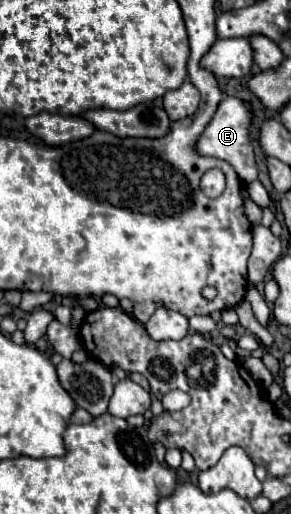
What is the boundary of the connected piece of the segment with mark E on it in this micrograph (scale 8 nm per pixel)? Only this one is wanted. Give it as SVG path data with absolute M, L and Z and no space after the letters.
M228 96L218 104L218 110L214 112L212 120L208 122L208 126L204 128L204 132L198 136L196 142L196 152L202 156L212 156L212 158L220 158L226 160L236 174L240 176L240 180L244 184L250 184L258 178L258 170L256 170L256 162L254 162L254 148L248 140L248 126L250 126L250 106L246 102L242 102L240 98Z

